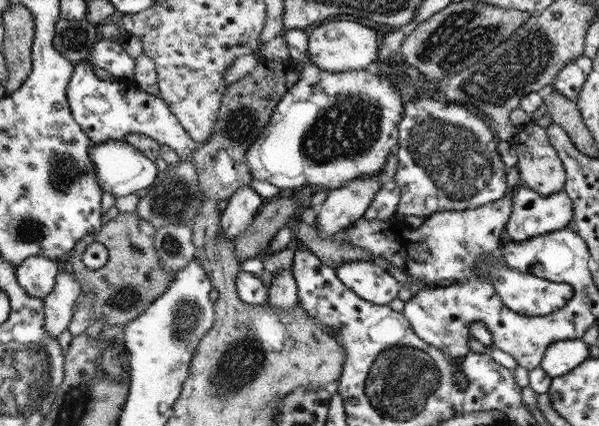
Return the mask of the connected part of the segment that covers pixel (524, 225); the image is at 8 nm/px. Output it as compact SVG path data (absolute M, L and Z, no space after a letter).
M520 184L511 190L509 195L514 206L512 206L512 214L510 214L505 230L511 241L522 242L565 227L570 228L572 225L574 220L572 200L568 198L564 189L546 196L539 195L538 192L527 188L526 185Z

